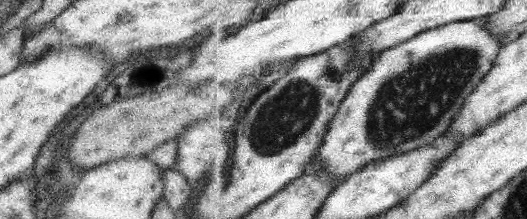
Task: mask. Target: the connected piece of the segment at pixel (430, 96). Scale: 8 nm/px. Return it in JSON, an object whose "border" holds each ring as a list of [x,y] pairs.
{"border":[[[485,17],[438,26],[375,55],[373,66],[367,74],[359,76],[339,106],[339,112],[330,124],[323,145],[318,147],[311,166],[321,167],[327,170],[327,174],[345,179],[373,162],[418,150],[445,134],[463,108],[467,96],[496,66],[499,50],[505,44],[501,36],[489,30],[488,22],[489,18]]]}

